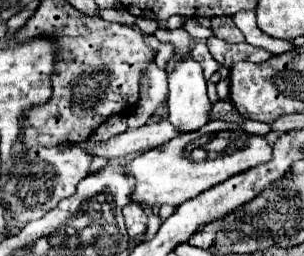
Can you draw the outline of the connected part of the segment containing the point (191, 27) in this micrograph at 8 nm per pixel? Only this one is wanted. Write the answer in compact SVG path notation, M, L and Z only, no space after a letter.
M188 18L183 27L193 38L206 40L213 36L211 28L201 26L196 19Z

